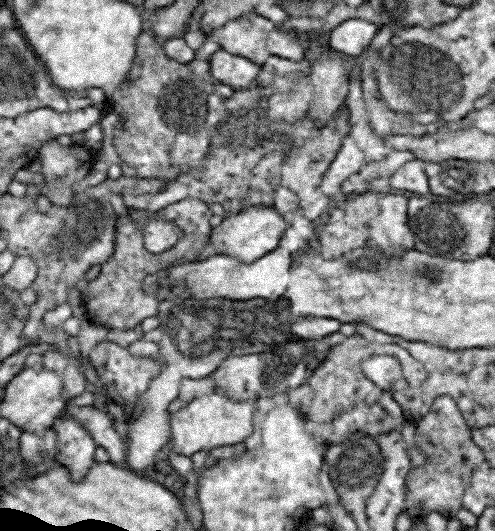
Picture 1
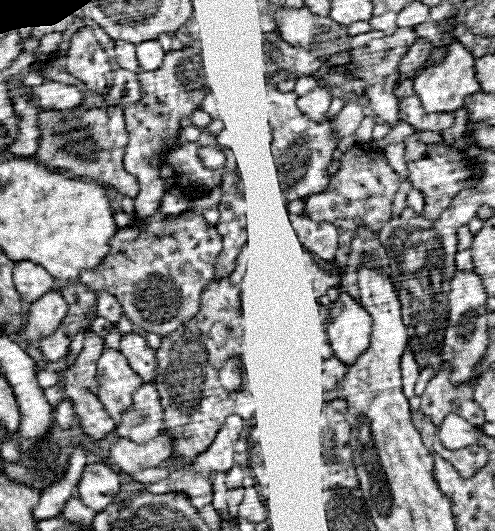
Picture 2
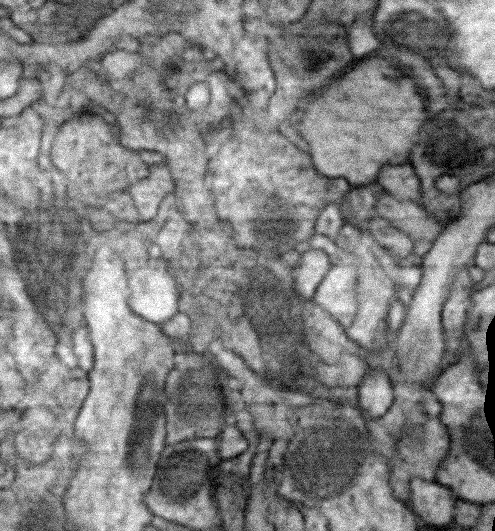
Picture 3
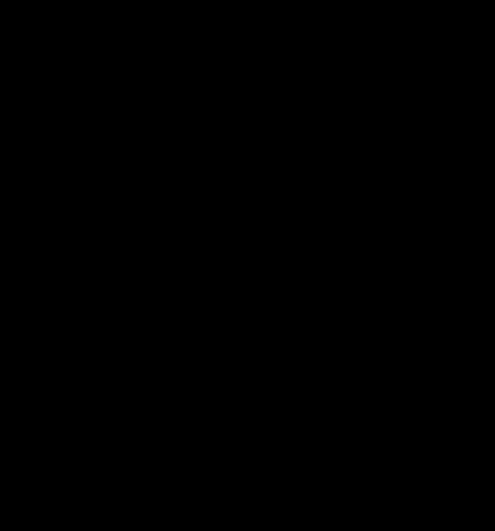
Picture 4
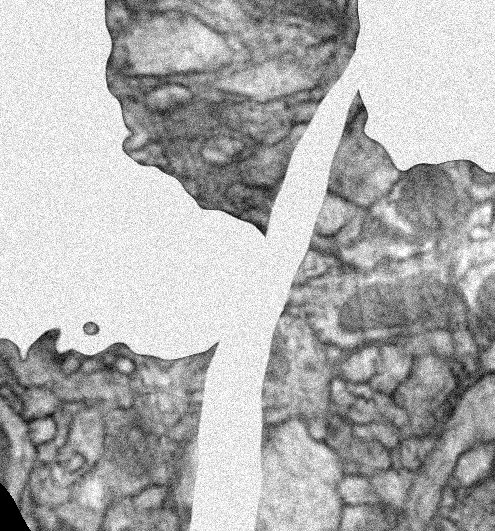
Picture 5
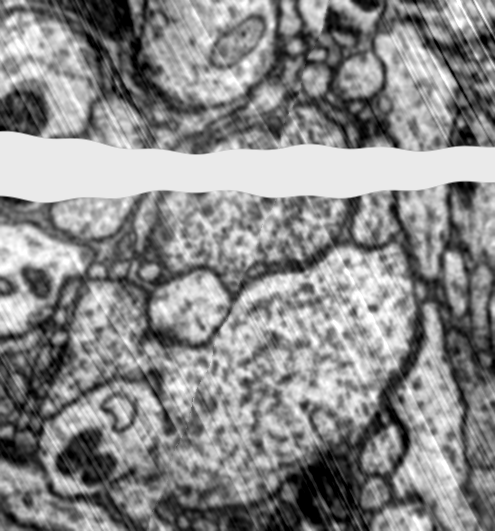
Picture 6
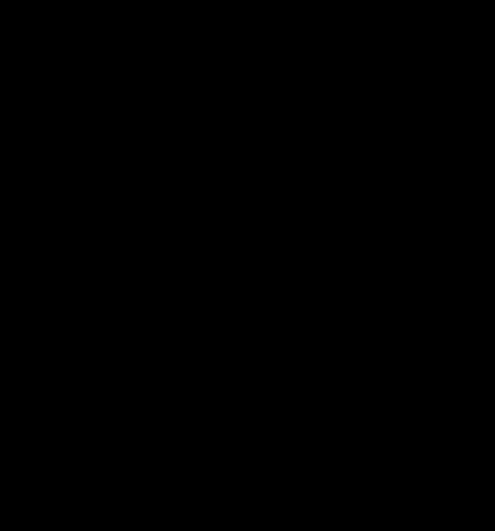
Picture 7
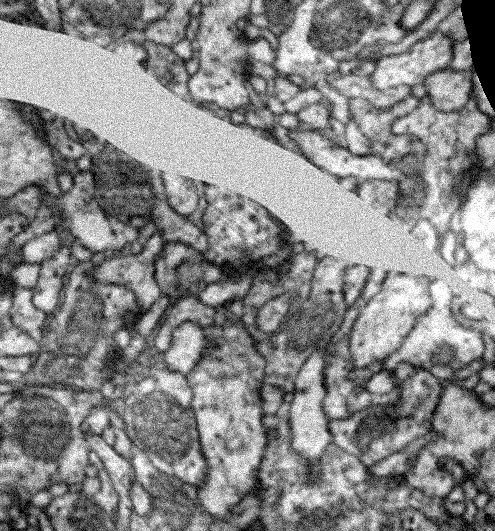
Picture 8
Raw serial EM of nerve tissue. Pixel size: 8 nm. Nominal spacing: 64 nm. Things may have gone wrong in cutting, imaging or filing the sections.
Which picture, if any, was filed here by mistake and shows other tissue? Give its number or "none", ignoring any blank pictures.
6

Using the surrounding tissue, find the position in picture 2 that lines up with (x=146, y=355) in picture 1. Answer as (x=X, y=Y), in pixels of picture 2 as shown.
(x=425, y=198)

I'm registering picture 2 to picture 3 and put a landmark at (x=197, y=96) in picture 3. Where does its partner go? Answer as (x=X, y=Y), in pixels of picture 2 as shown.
(x=213, y=159)

